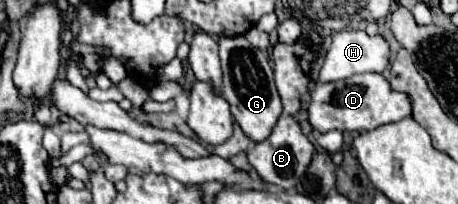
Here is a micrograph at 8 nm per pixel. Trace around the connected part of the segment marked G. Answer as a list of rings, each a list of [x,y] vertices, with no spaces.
[[[243,35],[221,37],[219,55],[223,67],[223,97],[231,105],[231,113],[251,141],[263,141],[269,137],[273,125],[281,115],[281,99],[275,89],[273,69],[269,65],[267,51],[253,47]]]

